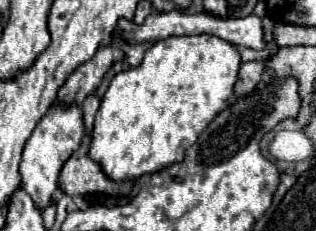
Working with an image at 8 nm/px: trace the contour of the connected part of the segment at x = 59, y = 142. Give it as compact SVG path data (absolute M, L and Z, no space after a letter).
M57 102L47 110L43 120L33 130L31 138L25 144L19 172L21 172L21 178L23 178L21 186L33 198L37 208L45 208L49 204L53 192L57 190L57 176L59 176L59 170L61 170L63 162L79 148L85 134L87 132L85 132L85 126L83 126L81 106L57 106Z

